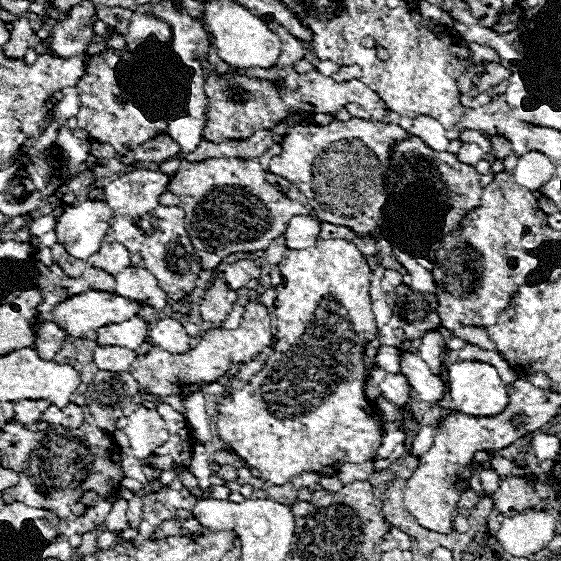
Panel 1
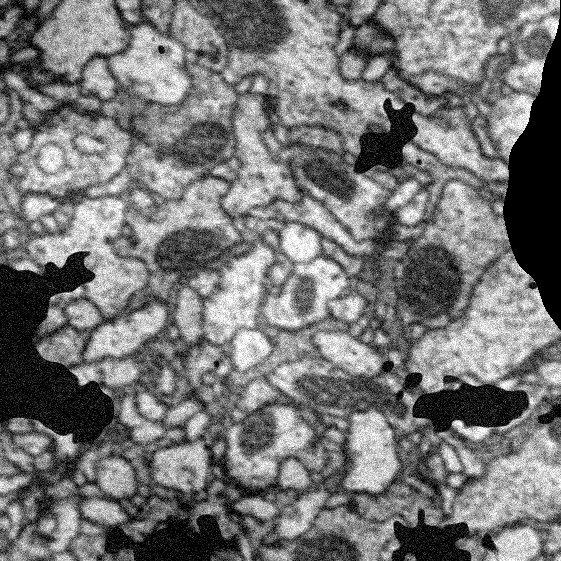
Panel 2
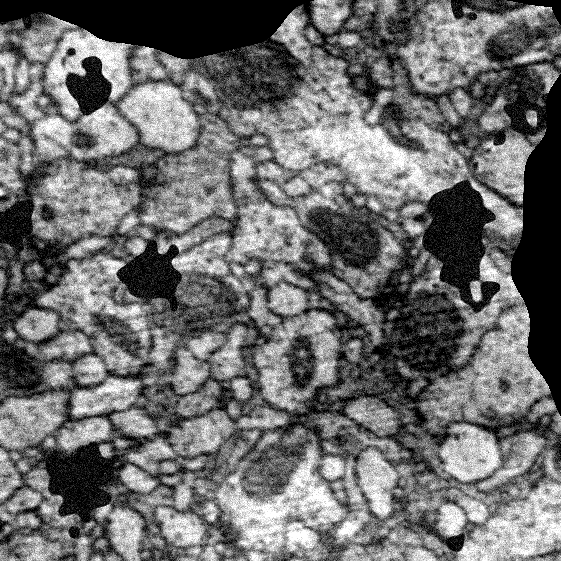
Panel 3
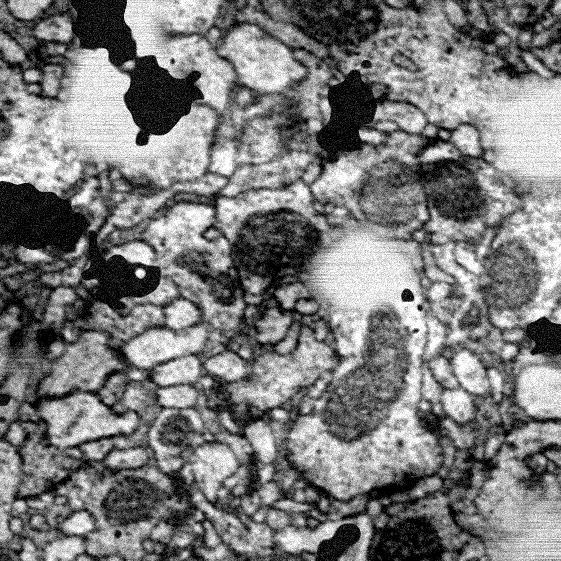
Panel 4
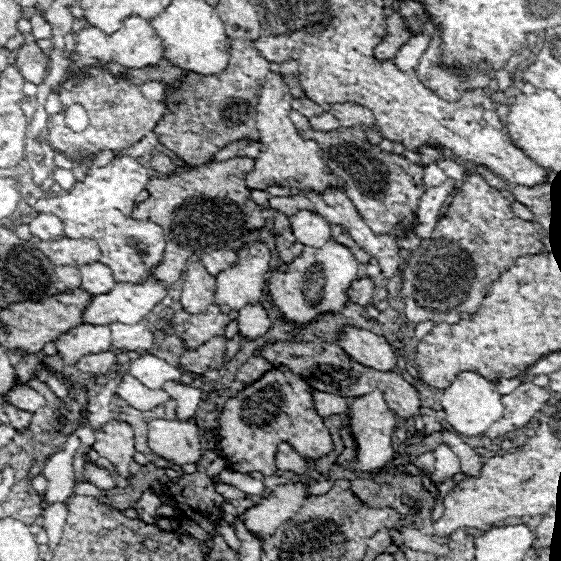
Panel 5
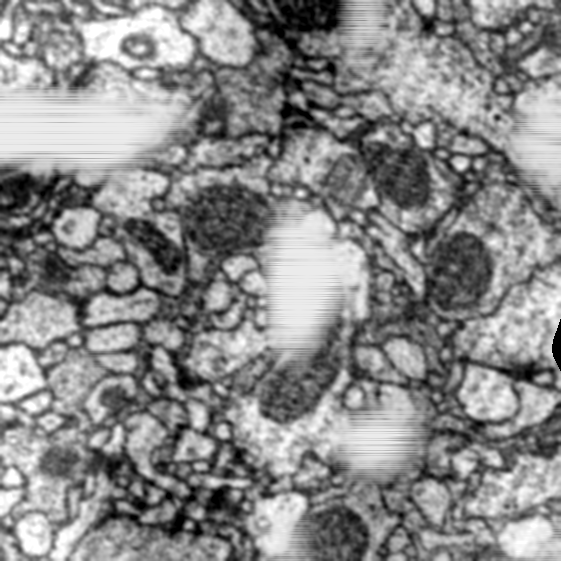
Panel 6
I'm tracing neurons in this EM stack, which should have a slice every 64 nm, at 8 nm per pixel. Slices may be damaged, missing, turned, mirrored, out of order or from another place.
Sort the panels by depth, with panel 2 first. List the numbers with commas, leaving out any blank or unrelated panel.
2, 5, 3, 6, 4, 1

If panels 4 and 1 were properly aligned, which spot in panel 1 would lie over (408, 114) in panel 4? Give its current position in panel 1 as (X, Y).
(373, 98)

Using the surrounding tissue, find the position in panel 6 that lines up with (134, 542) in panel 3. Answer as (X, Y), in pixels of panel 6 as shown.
(146, 450)

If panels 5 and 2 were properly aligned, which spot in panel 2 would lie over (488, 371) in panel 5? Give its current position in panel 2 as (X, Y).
(484, 375)

